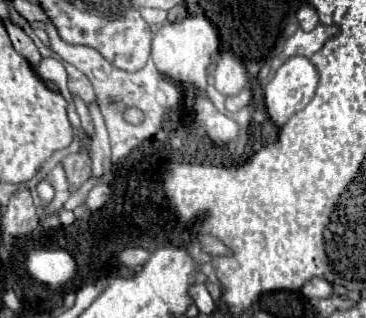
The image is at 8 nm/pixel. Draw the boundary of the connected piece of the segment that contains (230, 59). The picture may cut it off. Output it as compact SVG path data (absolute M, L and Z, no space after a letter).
M223 52L217 68L213 72L213 86L223 96L235 96L247 86L247 70L239 56L233 52Z

